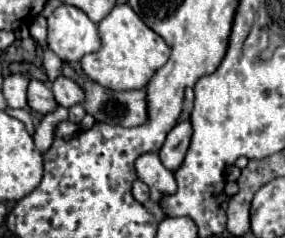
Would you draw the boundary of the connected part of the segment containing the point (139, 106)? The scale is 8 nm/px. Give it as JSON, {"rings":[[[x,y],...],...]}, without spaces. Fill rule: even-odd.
{"rings":[[[69,64],[63,66],[63,74],[69,78],[75,78],[85,90],[85,110],[91,114],[97,122],[117,124],[117,126],[141,126],[147,122],[147,92],[145,90],[127,90],[127,92],[115,92],[109,88],[99,86],[93,80],[81,78],[73,72]]]}

